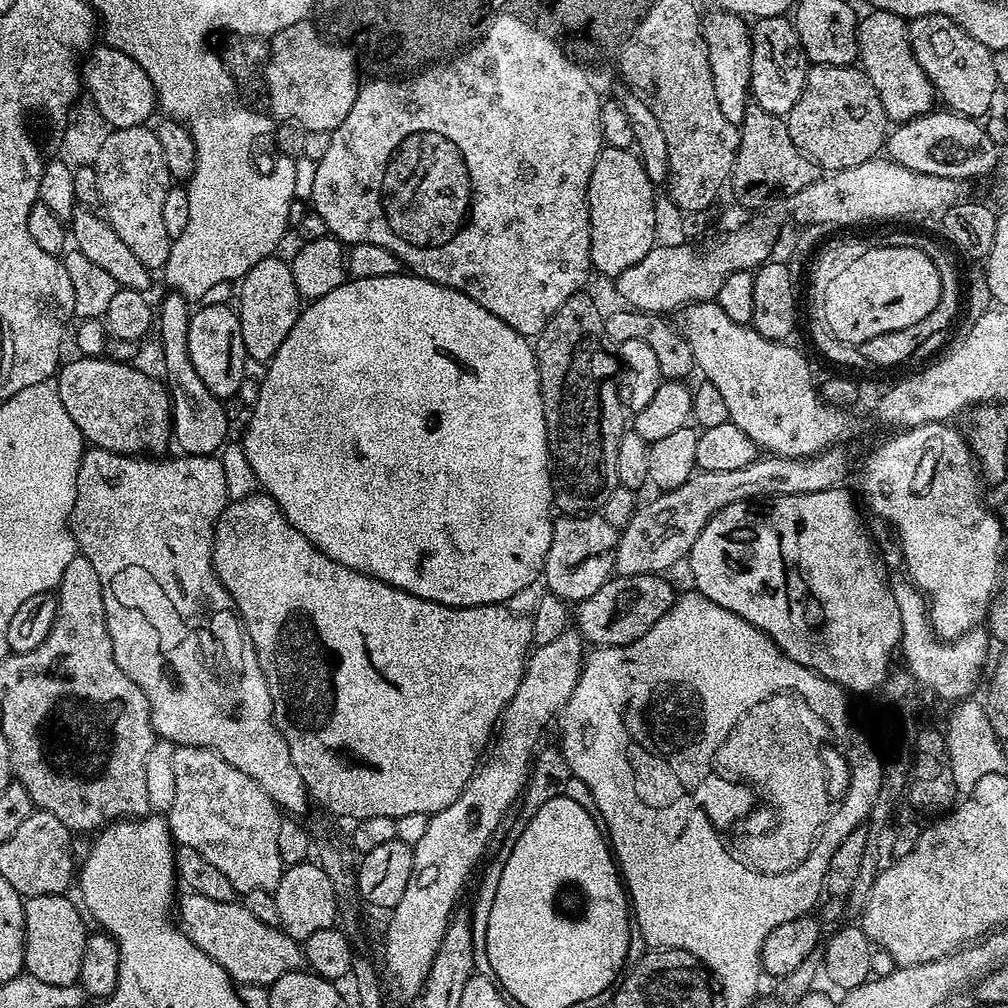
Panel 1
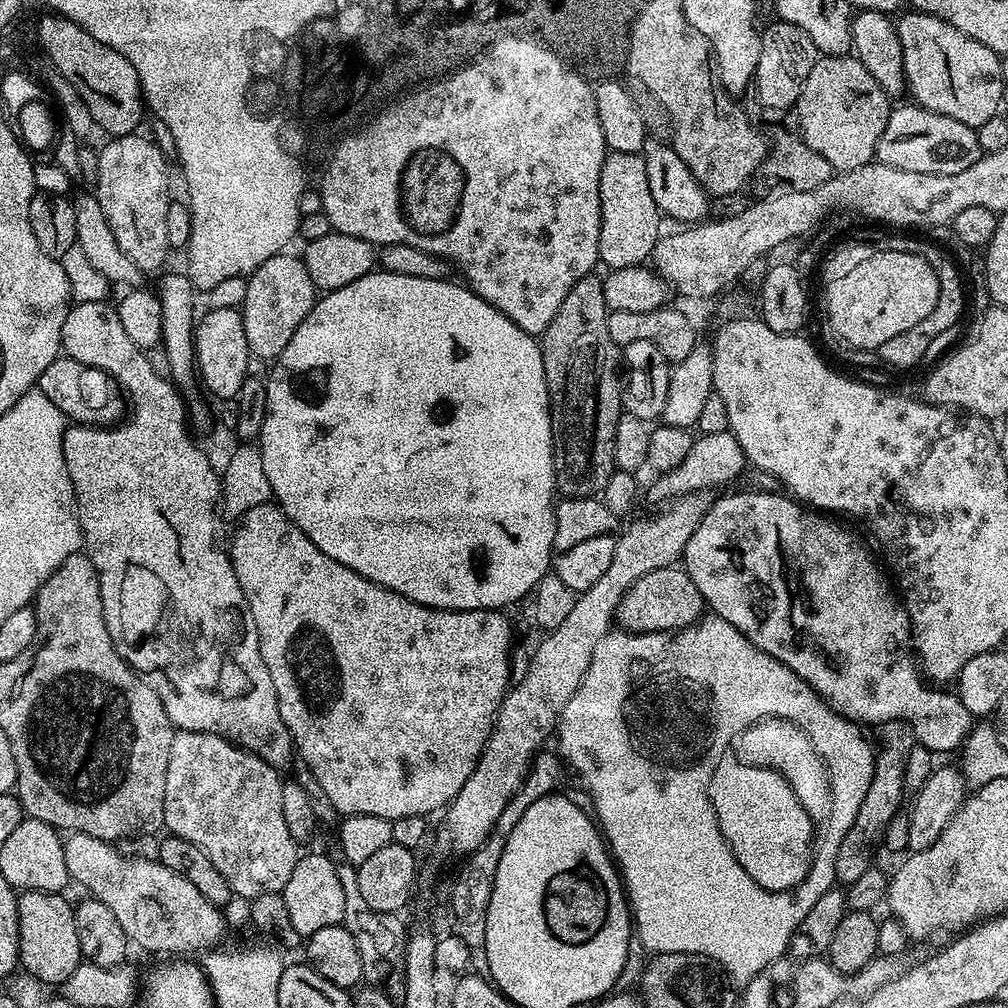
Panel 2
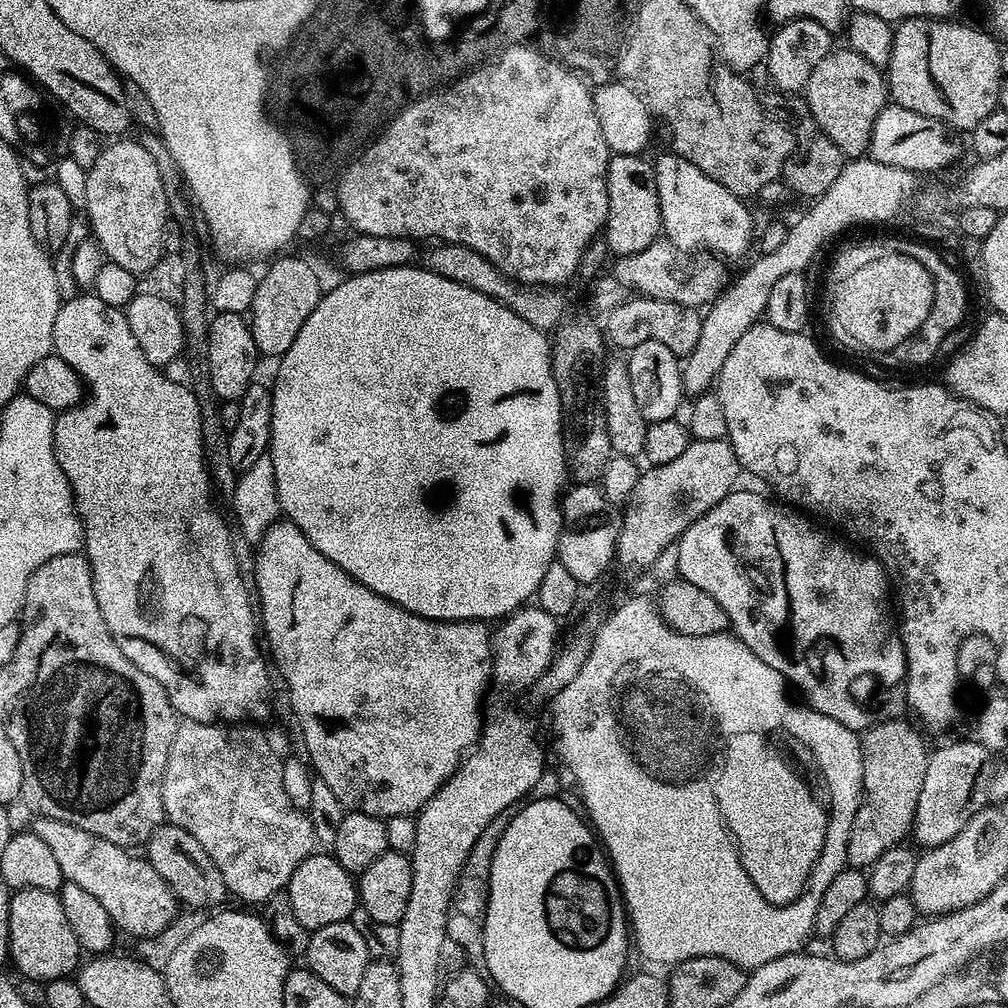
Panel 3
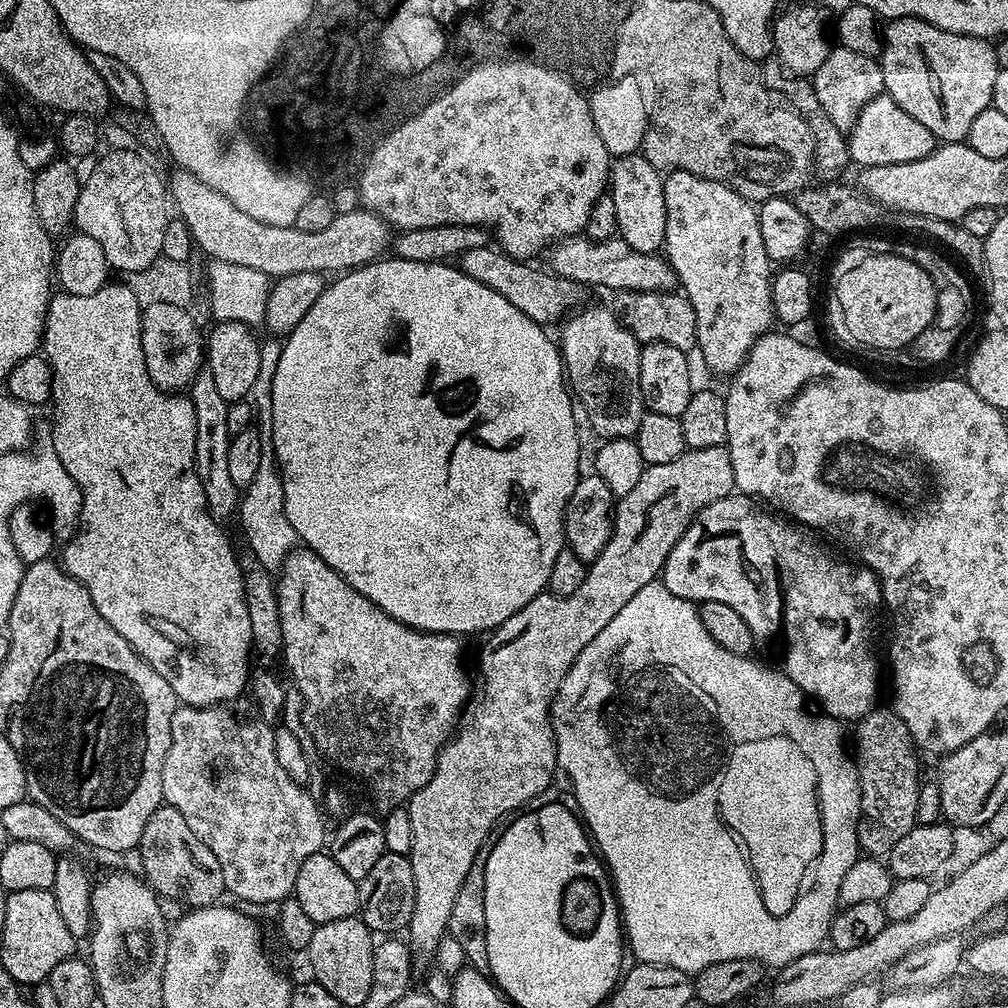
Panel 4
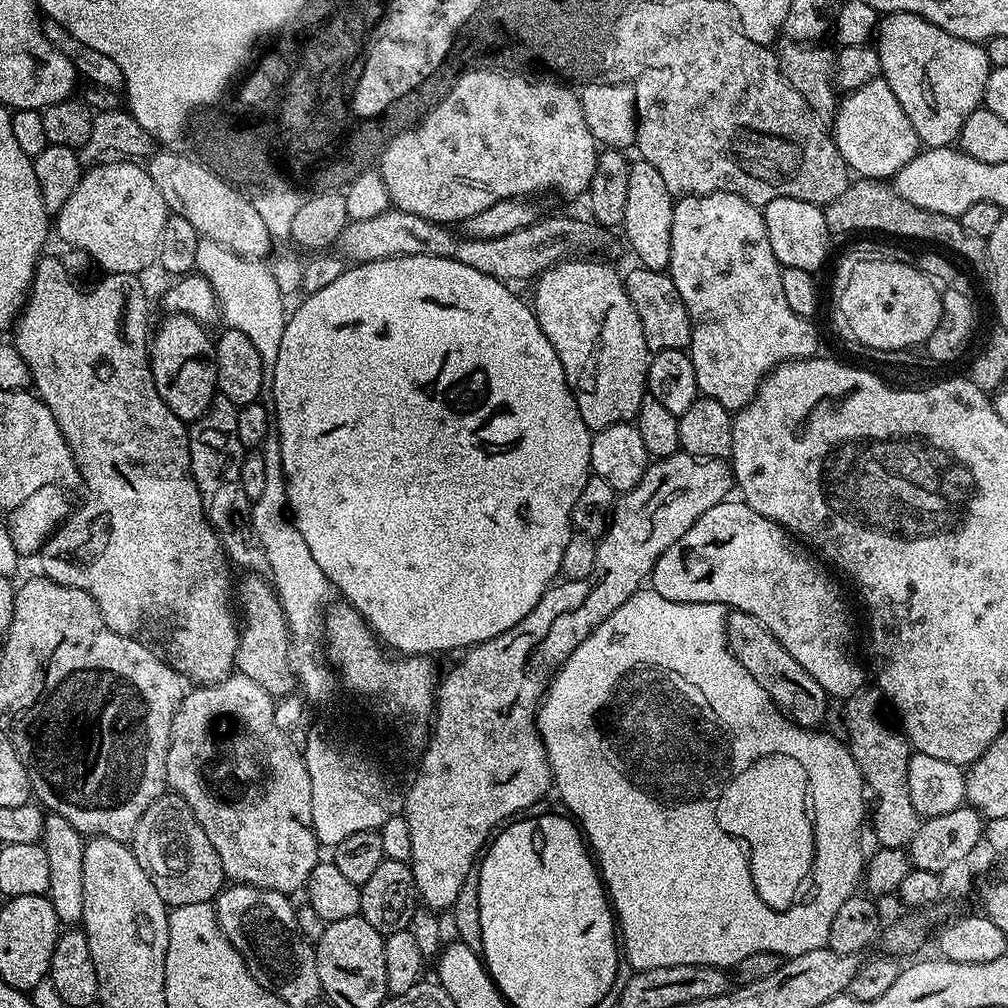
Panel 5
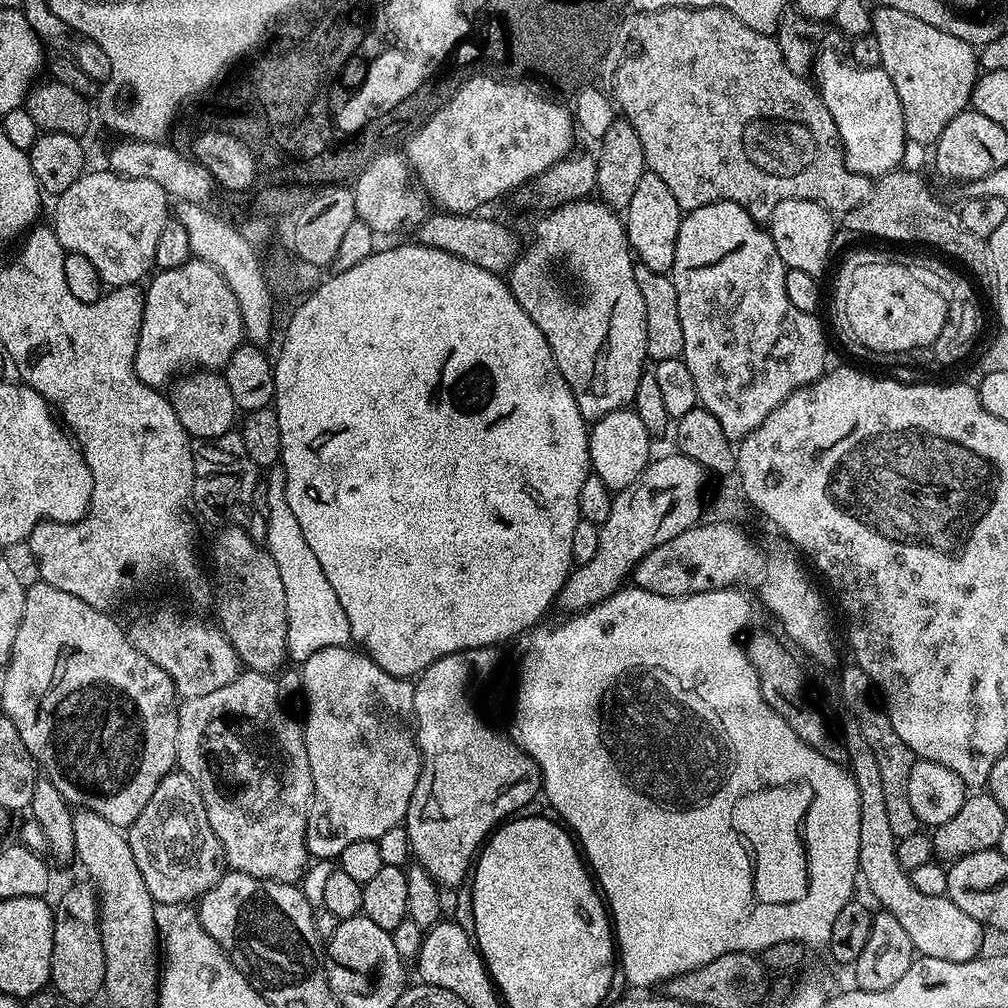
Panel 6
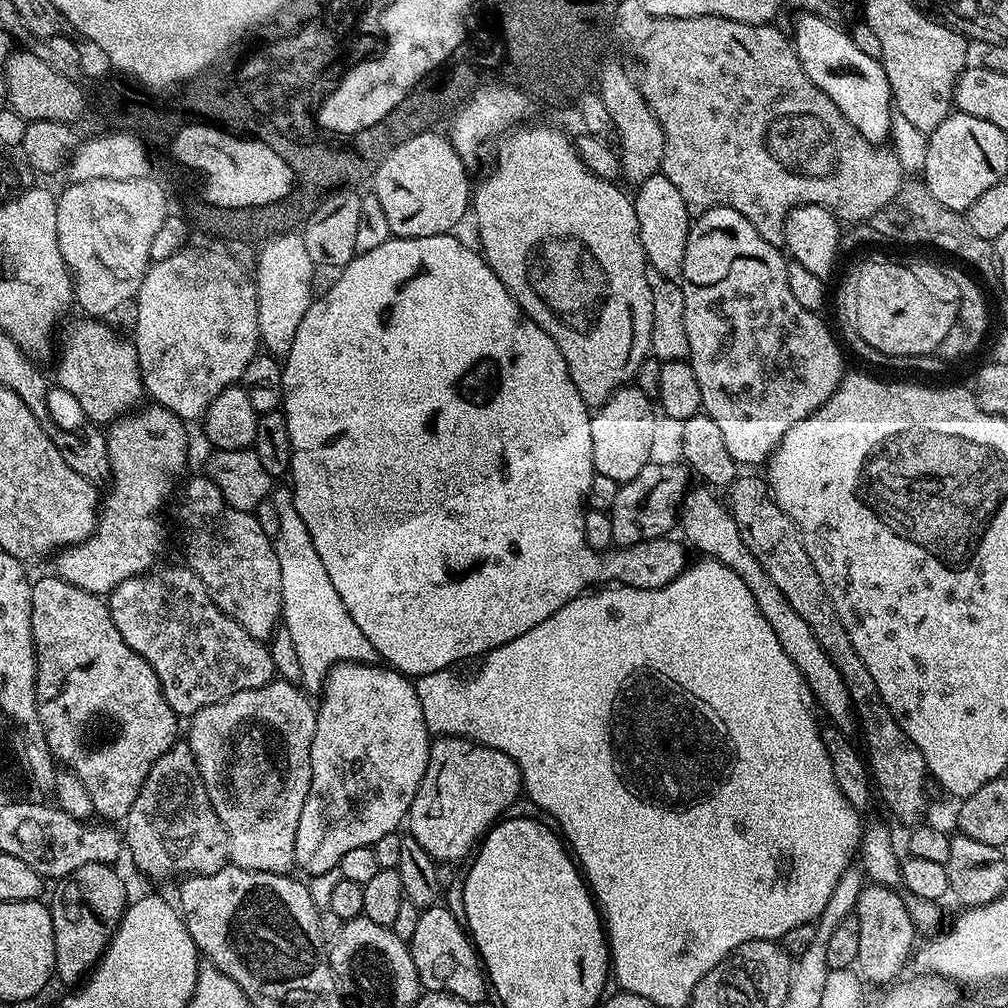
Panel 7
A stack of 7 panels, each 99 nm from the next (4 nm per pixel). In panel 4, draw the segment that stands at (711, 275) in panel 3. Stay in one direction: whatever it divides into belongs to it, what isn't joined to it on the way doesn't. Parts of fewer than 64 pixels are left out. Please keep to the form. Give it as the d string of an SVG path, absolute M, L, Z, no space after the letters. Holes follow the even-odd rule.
M584 234L566 236L557 240L547 249L547 271L556 276L570 278L574 282L600 288L609 288L609 293L629 292L670 292L677 287L678 281L674 270L663 255L655 252L634 250L625 240L619 238L608 241L588 240Z

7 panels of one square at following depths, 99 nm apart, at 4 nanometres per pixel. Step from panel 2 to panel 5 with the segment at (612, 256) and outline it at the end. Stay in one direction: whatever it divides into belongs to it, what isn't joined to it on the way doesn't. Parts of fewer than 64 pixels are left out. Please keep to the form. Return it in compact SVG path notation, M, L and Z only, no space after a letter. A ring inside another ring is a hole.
M636 158L629 163L629 189L626 197L622 232L639 263L650 270L665 271L670 262L670 226L672 225L672 191L662 182L662 174L650 162Z

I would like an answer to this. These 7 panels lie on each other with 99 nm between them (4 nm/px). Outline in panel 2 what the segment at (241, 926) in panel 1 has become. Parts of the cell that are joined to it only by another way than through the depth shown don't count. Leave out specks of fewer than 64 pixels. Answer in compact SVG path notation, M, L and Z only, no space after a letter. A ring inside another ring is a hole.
M70 832L63 837L64 842L64 857L66 858L66 870L68 871L69 877L73 881L76 880L85 888L87 895L93 900L101 900L106 902L106 906L113 911L115 916L117 916L118 922L121 923L122 930L126 931L126 936L128 940L136 947L140 946L144 950L150 952L158 952L160 954L170 954L169 956L182 956L185 954L192 954L188 952L202 952L205 950L210 950L217 947L223 940L221 940L226 932L226 920L221 912L221 907L214 903L210 903L208 898L203 897L201 893L186 878L183 878L180 874L175 874L174 870L170 870L169 867L161 863L159 859L152 858L130 858L128 856L123 856L119 852L117 845L115 843L103 840L102 838L94 838L90 834L82 834L81 832Z

